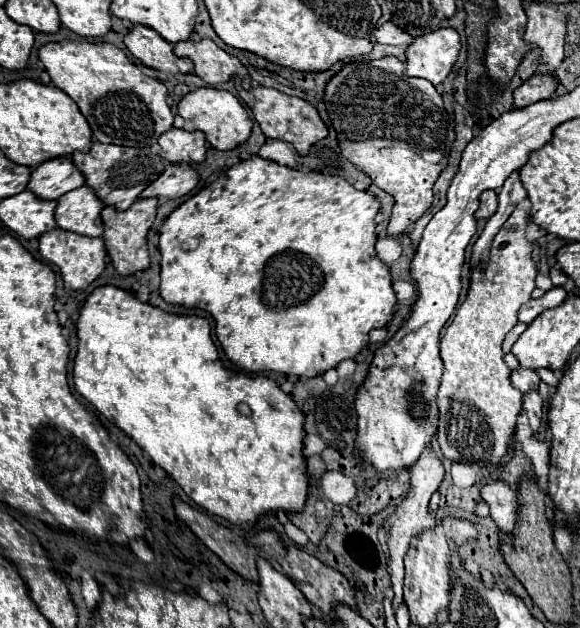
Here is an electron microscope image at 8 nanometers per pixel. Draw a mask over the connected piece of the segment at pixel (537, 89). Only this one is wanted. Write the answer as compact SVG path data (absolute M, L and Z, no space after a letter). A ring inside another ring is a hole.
M533 75L521 87L513 91L513 103L517 109L533 105L545 97L553 97L557 81L553 75Z

